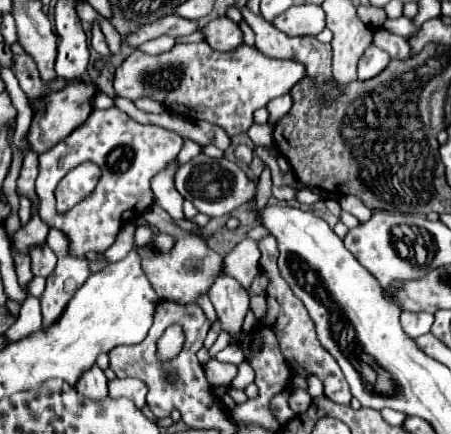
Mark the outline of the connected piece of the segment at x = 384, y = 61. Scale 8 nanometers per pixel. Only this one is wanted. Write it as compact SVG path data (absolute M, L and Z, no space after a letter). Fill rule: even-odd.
M370 46L360 62L358 62L358 80L368 80L368 78L374 78L376 74L380 74L384 70L384 66L388 66L390 62L390 54L376 48L376 46Z

